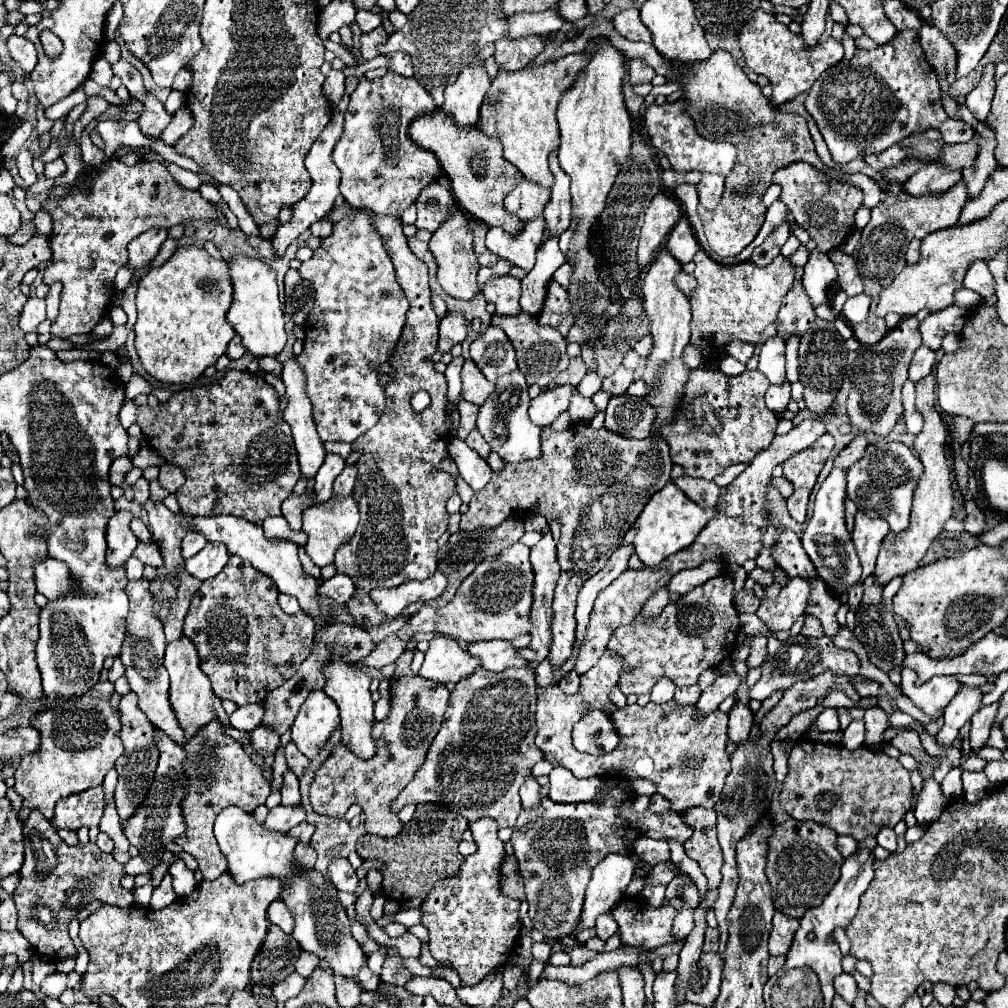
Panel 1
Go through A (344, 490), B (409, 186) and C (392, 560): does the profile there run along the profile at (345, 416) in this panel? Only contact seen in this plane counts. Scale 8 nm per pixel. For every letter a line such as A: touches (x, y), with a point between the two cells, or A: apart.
A: apart
B: touches (359, 208)
C: touches (395, 278)

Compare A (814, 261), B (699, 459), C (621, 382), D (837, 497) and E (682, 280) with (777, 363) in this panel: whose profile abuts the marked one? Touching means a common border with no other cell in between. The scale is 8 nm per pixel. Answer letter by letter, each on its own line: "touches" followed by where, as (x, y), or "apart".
A: apart
B: touches (764, 375)
C: apart
D: apart
E: apart

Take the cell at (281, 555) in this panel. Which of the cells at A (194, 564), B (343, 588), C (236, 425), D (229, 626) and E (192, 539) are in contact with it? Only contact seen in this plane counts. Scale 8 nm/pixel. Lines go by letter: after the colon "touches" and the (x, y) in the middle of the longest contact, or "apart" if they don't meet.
A: touches (220, 543)
B: touches (317, 590)
C: touches (225, 514)
D: touches (258, 570)
E: touches (201, 534)

